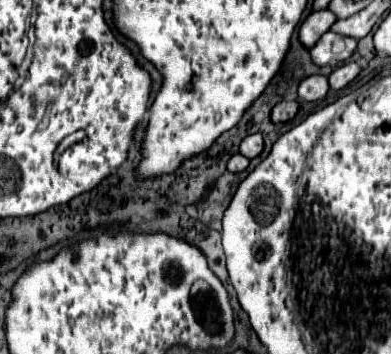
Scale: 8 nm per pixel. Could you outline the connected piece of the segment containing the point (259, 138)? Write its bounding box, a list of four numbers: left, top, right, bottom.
[239,133,263,159]

